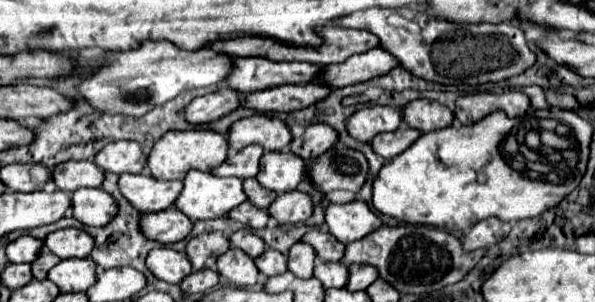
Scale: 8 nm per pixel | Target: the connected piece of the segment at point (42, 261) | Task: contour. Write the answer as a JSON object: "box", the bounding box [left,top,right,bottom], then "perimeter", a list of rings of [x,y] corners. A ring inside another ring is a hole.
{"box":[30,249,60,281],"perimeter":[[[46,249],[40,251],[40,255],[30,263],[30,267],[32,267],[32,277],[38,279],[38,281],[46,279],[46,273],[48,273],[54,265],[58,265],[58,263],[60,263],[60,259],[58,259],[56,255],[50,255]]]}

